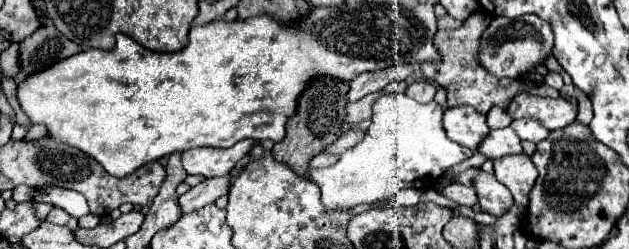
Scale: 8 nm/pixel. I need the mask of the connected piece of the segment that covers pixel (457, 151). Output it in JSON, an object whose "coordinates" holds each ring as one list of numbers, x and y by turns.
{"coordinates":[[405,93,381,95,373,105,373,123,361,143,345,151,333,167,309,169,309,179,321,189,325,211,349,209,393,197,403,189,425,189,443,171,471,157,473,151,451,141,443,129,443,107,417,103]]}

